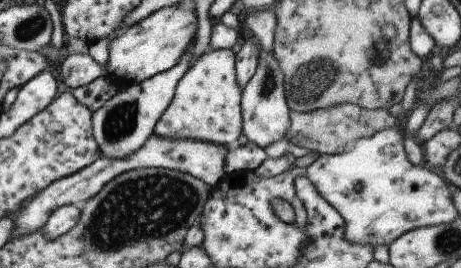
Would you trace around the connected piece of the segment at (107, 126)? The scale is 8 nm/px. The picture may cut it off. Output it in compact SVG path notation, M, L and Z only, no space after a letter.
M194 43L186 49L180 63L176 63L172 69L149 77L139 84L122 89L93 113L94 139L98 143L102 156L110 157L110 159L126 159L132 153L136 153L146 143L146 139L153 135L158 119L162 117L174 97L178 80L192 65L192 51L194 51Z

